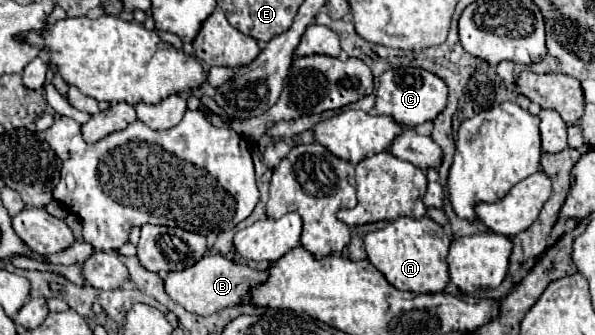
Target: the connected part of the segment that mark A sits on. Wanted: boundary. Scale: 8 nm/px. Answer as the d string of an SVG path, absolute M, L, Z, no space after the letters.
M427 215L421 219L399 217L387 223L387 227L365 235L367 259L385 275L393 287L413 293L437 293L445 289L449 283L449 243L451 239L445 235L443 227Z

